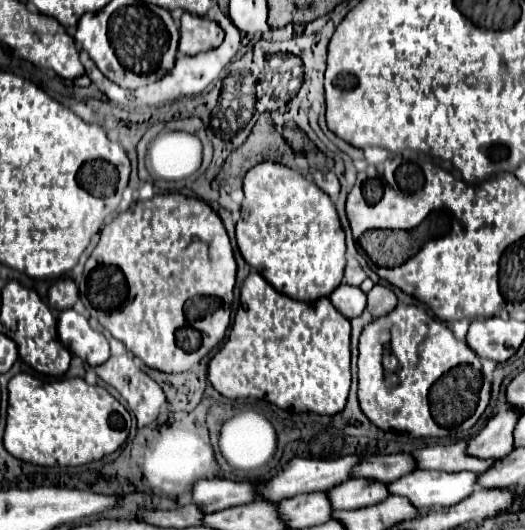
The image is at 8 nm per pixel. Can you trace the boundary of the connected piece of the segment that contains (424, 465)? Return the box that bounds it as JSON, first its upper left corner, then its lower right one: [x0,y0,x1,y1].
[411,442,493,474]

